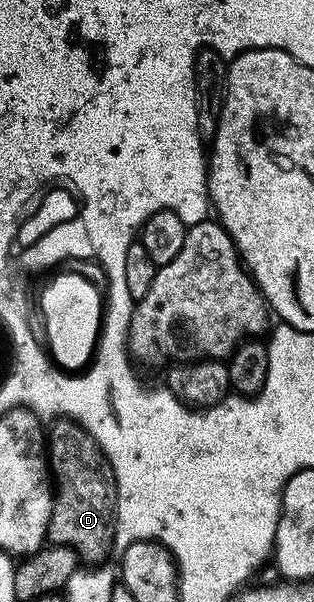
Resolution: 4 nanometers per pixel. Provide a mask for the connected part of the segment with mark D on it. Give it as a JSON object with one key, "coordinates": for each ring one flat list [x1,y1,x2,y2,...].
{"coordinates":[[61,421,53,426,47,431,47,462,57,492,48,538,54,544,72,548,82,564,104,564,113,543,116,509,116,479,111,465,84,427,72,421]]}

